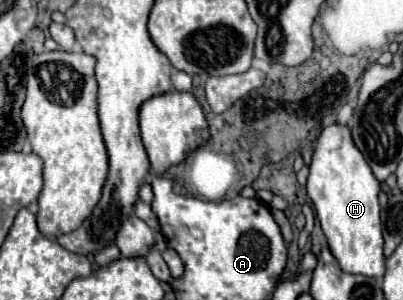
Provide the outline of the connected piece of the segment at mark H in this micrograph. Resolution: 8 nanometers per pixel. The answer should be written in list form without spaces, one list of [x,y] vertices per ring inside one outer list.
[[[337,121],[327,125],[321,131],[311,157],[307,197],[315,207],[329,249],[345,273],[367,277],[383,277],[385,273],[379,193],[381,183],[373,175],[369,163],[365,163],[361,151],[357,151],[349,127]]]

